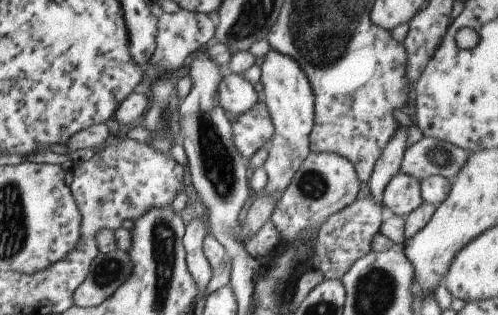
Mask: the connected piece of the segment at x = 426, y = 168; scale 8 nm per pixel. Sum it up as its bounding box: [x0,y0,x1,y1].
[399,136,469,182]

